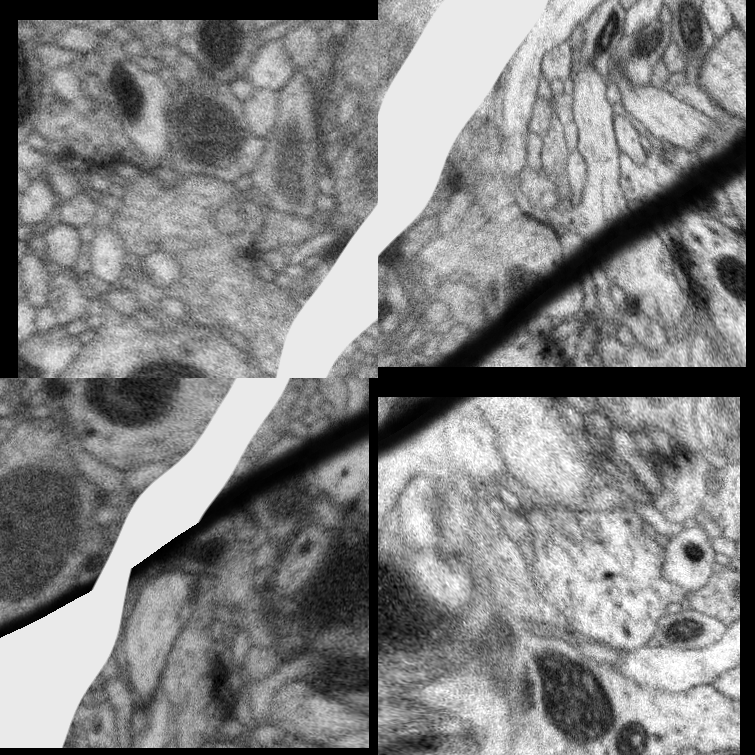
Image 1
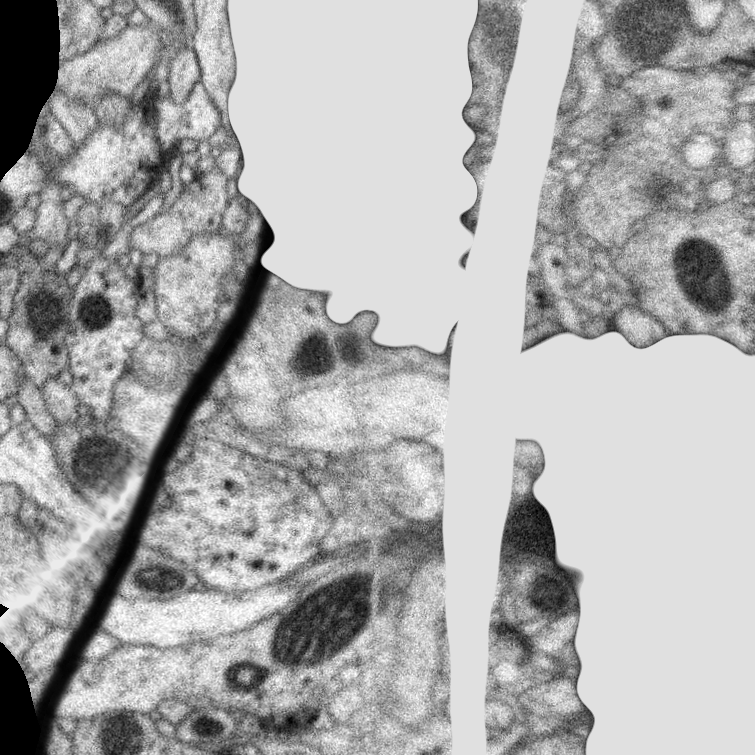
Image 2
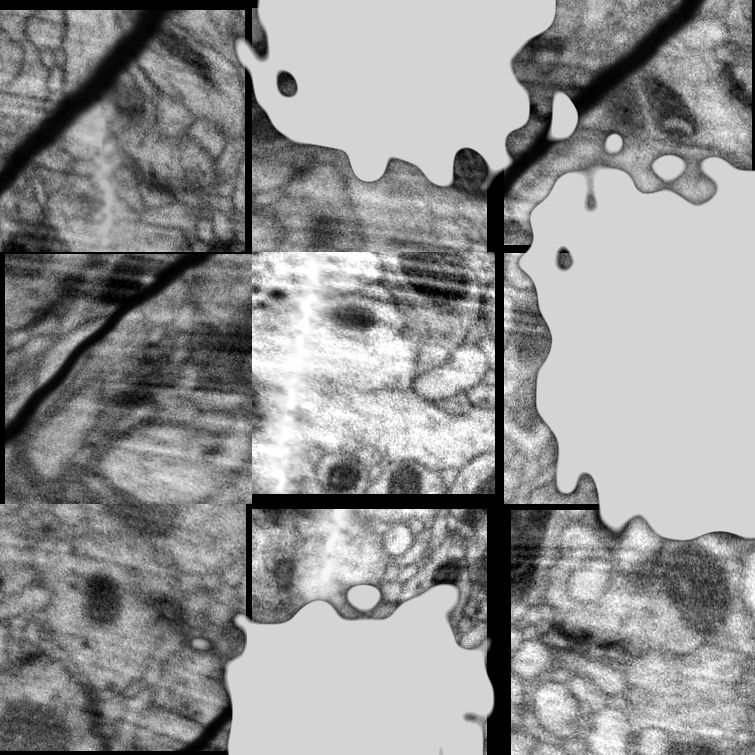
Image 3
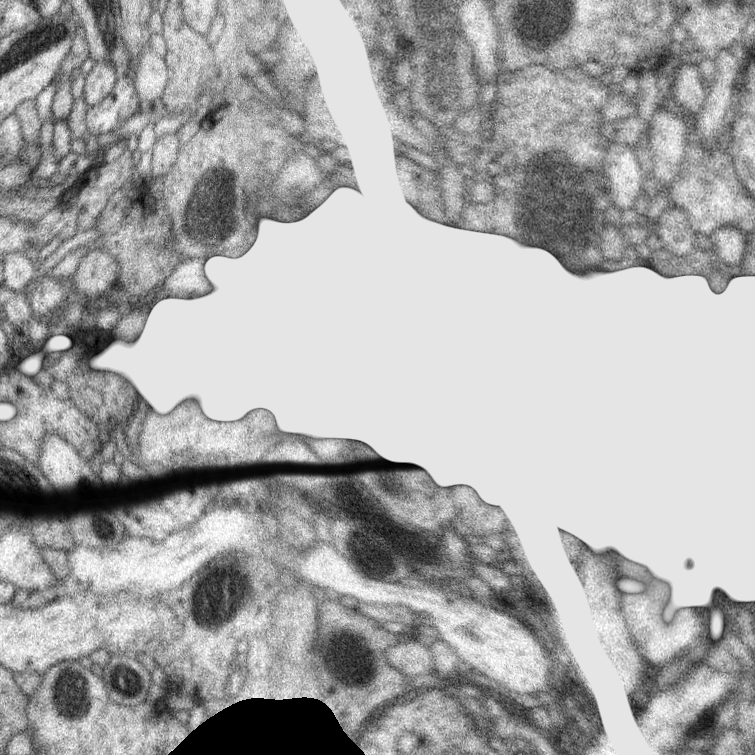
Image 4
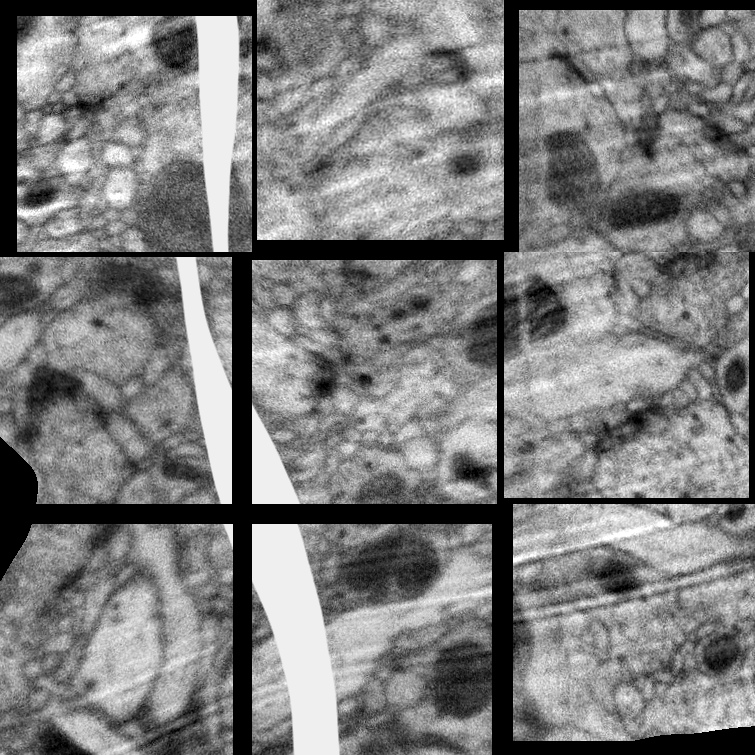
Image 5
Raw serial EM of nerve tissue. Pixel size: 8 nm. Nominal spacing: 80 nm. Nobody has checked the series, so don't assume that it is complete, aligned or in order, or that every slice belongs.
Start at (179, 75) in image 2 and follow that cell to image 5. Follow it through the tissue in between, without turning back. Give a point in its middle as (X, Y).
(714, 46)

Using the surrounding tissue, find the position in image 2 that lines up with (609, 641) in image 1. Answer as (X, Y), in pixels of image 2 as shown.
(265, 577)

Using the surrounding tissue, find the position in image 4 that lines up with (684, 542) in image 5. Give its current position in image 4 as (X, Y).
(154, 564)

